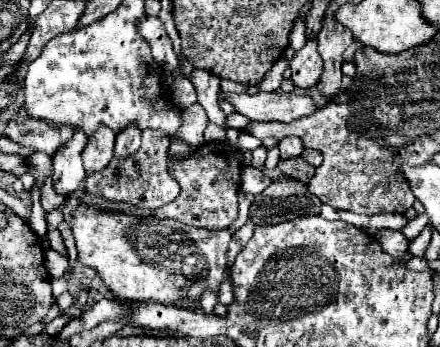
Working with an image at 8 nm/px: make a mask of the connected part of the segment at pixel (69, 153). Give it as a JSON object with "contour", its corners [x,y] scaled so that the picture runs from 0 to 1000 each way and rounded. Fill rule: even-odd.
{"contour":[[[170,378],[166,401],[120,447],[120,539],[143,568],[170,556],[193,516],[184,429],[193,424],[193,383]]]}

